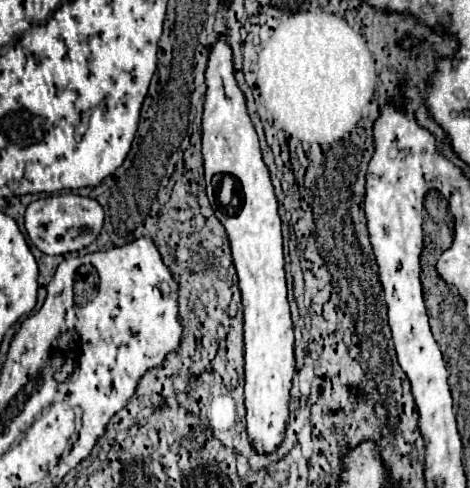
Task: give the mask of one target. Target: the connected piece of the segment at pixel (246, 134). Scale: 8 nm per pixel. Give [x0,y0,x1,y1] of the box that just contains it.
[202,33,296,455]

